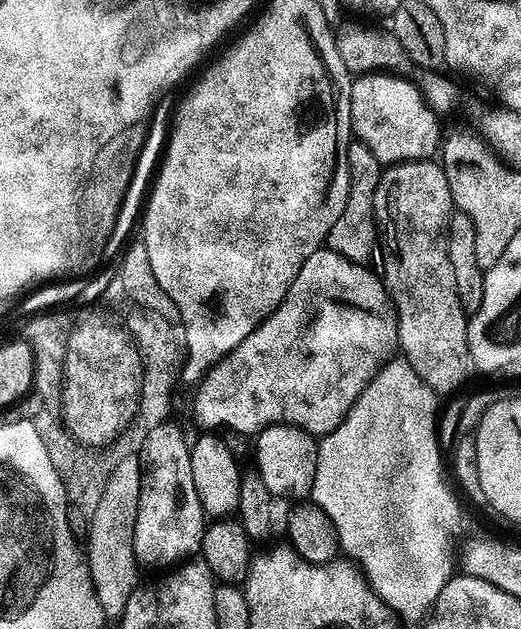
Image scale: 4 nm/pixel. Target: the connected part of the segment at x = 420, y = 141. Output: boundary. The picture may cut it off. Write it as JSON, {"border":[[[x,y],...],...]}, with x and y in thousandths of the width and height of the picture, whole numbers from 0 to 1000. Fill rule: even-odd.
{"border":[[[754,113],[697,116],[676,124],[666,149],[674,164],[676,216],[712,234],[712,246],[720,246],[735,266],[762,262],[768,256],[820,256],[837,251],[850,223],[846,192],[839,188],[841,175],[818,161],[806,134],[798,127],[783,129],[777,122],[781,121]]]}

